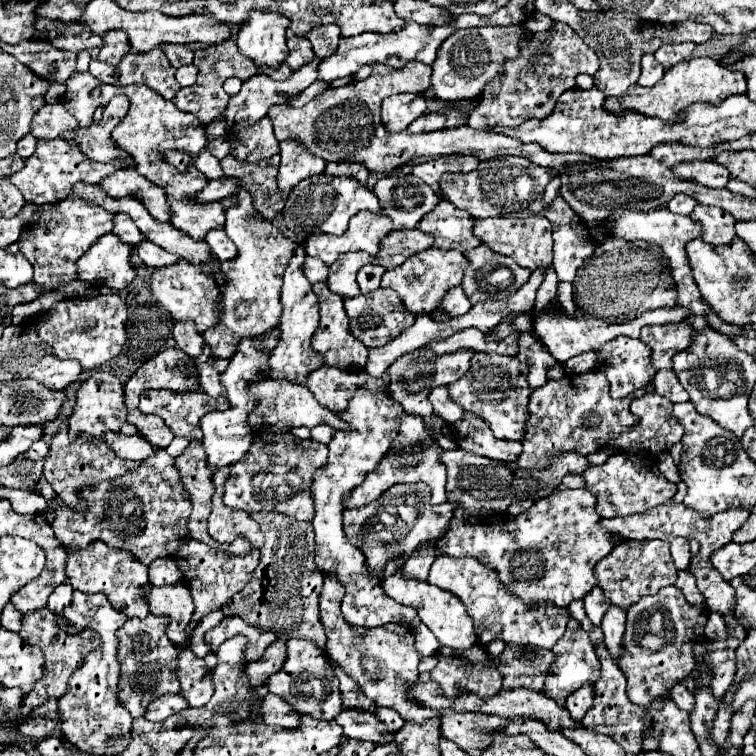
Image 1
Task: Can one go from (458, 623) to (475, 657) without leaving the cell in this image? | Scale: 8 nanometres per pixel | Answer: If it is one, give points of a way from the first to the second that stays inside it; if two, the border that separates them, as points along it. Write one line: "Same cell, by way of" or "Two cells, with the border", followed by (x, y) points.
Two cells, with the border (451, 652), (467, 651), (469, 648), (472, 648), (474, 645), (476, 645)

